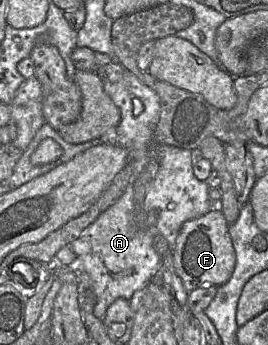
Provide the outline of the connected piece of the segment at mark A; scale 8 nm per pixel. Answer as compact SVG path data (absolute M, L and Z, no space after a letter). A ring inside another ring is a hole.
M125 69L125 73L123 78L115 83L111 82L103 82L104 83L104 90L110 96L110 98L113 100L113 102L118 106L118 108L121 110L121 120L120 123L117 126L117 134L118 134L118 145L124 147L128 153L129 153L129 162L132 164L132 175L129 180L129 184L124 192L124 194L115 202L112 206L110 206L107 210L102 212L98 218L90 224L77 238L74 240L70 247L74 251L74 253L77 256L77 265L72 268L77 268L80 273L82 273L80 282L79 282L79 294L80 294L80 311L81 311L81 294L83 293L84 289L91 289L95 295L96 303L94 306L94 315L99 318L103 319L108 307L118 298L123 298L129 301L129 299L132 297L132 295L139 289L143 288L147 283L149 283L155 275L157 275L161 268L161 257L156 252L156 250L153 247L153 239L156 235L160 234L165 237L167 240L169 246L173 248L176 242L176 238L178 236L178 233L181 229L181 226L184 222L188 220L192 220L195 218L198 218L200 216L205 215L208 213L213 207L214 203L209 198L209 187L205 181L199 180L194 172L193 172L193 165L194 161L196 159L196 152L193 152L188 149L182 149L170 145L165 144L158 144L155 143L153 140L154 132L156 130L157 124L160 119L160 110L161 110L161 103L159 96L157 93L151 89L149 86L142 83L139 78L137 78L132 72ZM139 99L144 104L144 110L143 112L135 116L133 112L133 100Z

